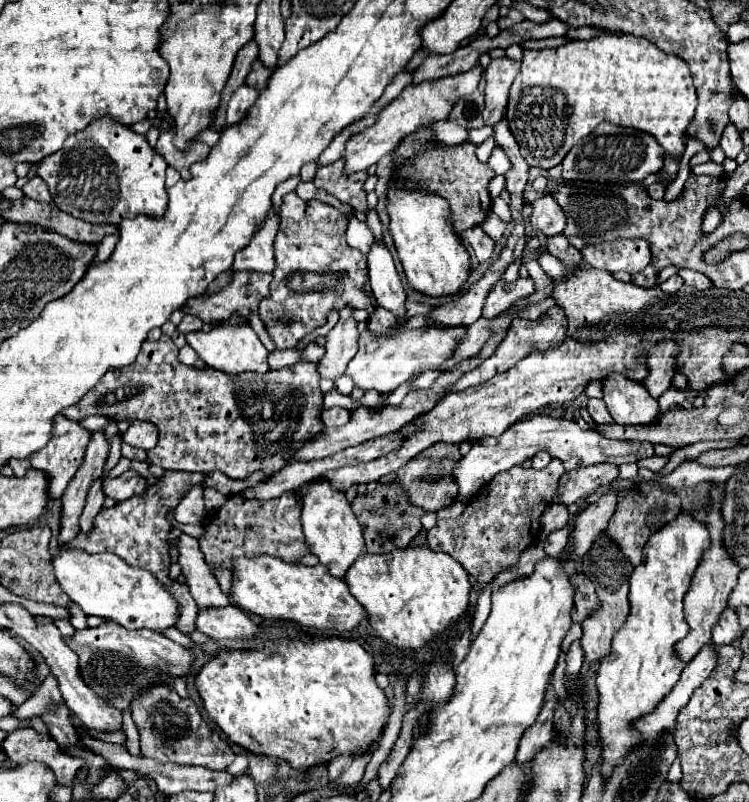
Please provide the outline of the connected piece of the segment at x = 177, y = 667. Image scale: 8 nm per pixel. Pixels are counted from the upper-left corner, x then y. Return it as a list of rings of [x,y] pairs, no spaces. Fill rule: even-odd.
[[[101,623],[93,629],[87,627],[83,631],[75,631],[75,635],[69,639],[69,647],[79,655],[81,679],[121,713],[129,711],[135,697],[139,697],[143,691],[149,691],[155,685],[171,685],[167,679],[163,679],[163,675],[189,675],[195,661],[191,649],[173,643],[163,633],[151,629],[129,631],[113,623]]]

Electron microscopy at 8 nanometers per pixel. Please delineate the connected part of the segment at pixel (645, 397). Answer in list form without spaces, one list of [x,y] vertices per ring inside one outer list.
[[[617,373],[613,377],[609,377],[609,381],[603,381],[603,401],[605,401],[611,417],[619,425],[653,425],[655,421],[659,421],[659,415],[661,415],[657,399],[653,399],[649,395],[649,391],[643,387],[643,383],[629,381],[627,377],[621,377]]]

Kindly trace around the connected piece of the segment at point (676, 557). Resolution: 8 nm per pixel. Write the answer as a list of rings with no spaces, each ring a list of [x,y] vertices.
[[[681,513],[673,525],[665,525],[665,529],[649,537],[643,549],[643,563],[635,567],[629,579],[629,615],[621,631],[615,631],[611,651],[601,659],[597,671],[597,725],[603,777],[609,777],[613,769],[641,745],[643,737],[635,733],[633,721],[651,713],[673,689],[685,669],[685,663],[675,651],[677,641],[689,633],[689,625],[683,619],[683,595],[689,589],[691,577],[709,541],[707,527]]]

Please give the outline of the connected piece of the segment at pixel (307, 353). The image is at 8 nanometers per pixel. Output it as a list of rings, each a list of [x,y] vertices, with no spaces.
[[[315,342],[308,344],[302,354],[302,362],[318,363],[325,354],[325,347]]]

